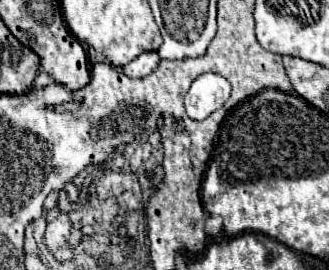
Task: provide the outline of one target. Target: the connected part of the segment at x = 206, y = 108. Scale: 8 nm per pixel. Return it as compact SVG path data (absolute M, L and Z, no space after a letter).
M216 73L202 75L196 83L192 83L184 105L186 113L194 121L204 121L216 109L220 109L230 97L230 83Z

